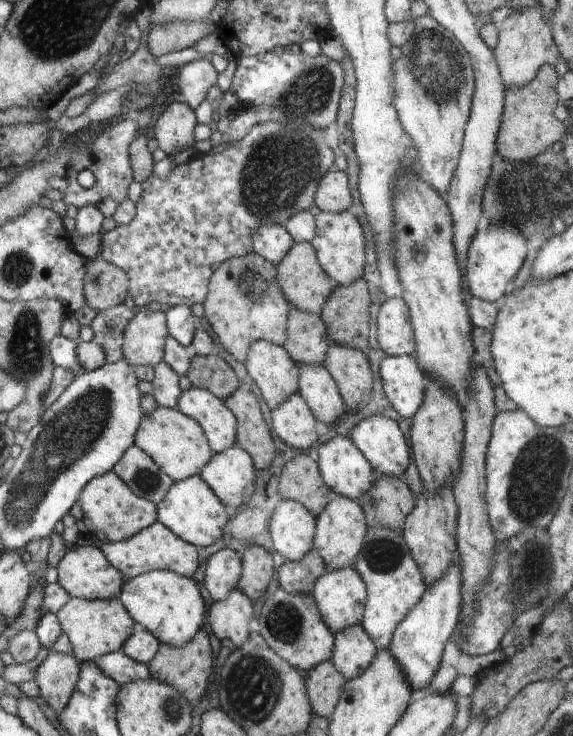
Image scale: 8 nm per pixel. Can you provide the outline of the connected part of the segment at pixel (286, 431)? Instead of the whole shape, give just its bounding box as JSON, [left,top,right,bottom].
[270,392,318,451]

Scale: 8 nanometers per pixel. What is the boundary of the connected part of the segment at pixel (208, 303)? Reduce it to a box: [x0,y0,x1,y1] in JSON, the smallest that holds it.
[203,252,291,364]

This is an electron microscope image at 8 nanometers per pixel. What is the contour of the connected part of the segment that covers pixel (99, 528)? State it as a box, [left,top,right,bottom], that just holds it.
[78,471,158,542]

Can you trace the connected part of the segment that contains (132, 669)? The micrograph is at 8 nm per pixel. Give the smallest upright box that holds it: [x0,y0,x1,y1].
[93,650,151,685]

